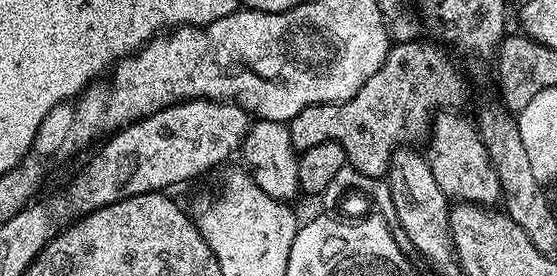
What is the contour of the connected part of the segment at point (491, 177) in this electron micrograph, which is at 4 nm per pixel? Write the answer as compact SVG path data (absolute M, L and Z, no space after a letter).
M445 109L434 114L431 120L431 130L427 135L427 140L429 139L427 158L431 173L435 177L435 185L439 185L441 192L450 200L476 203L478 205L493 205L489 203L498 202L501 199L501 186L499 185L499 177L489 160L485 143L481 139L480 130L474 124L472 127L463 116L456 115L453 111L456 110Z

